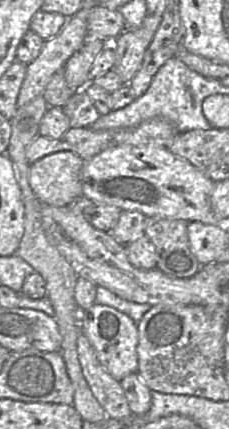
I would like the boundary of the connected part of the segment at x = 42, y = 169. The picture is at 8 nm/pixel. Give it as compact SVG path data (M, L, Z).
M70 151L47 155L31 164L29 184L42 203L71 206L82 195L83 163L80 156Z

